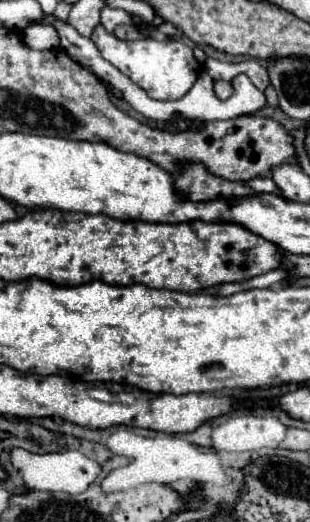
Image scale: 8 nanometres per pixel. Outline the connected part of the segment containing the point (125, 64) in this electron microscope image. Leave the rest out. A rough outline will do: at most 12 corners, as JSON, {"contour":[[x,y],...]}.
{"contour":[[90,36],[150,98],[178,100],[202,66],[182,40]]}

